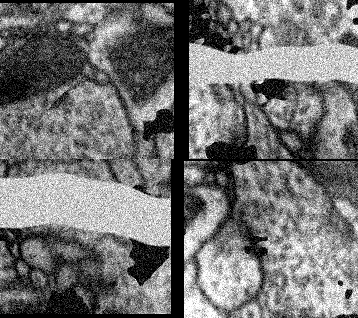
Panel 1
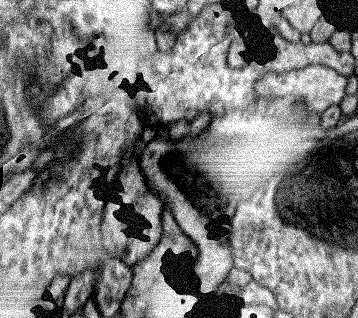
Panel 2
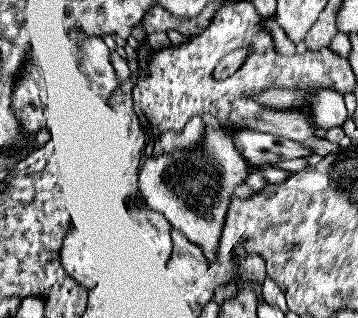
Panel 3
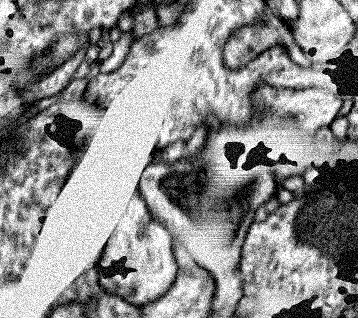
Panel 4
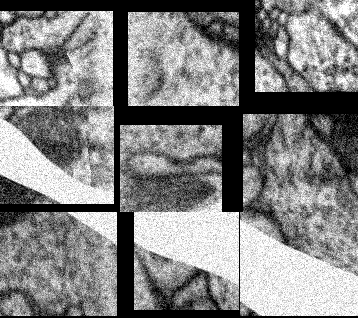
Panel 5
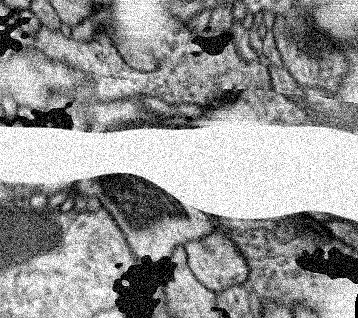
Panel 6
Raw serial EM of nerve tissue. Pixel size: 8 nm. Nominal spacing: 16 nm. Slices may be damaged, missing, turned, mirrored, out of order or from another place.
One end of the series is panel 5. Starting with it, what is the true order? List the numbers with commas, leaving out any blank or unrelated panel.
5, 3, 1, 6, 4, 2

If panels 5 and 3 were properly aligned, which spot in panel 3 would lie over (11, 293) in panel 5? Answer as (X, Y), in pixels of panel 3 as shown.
(351, 311)

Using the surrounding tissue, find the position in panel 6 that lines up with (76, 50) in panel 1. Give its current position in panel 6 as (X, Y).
(49, 223)

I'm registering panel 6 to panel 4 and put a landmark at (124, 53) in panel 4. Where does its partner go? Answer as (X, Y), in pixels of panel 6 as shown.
(237, 45)

